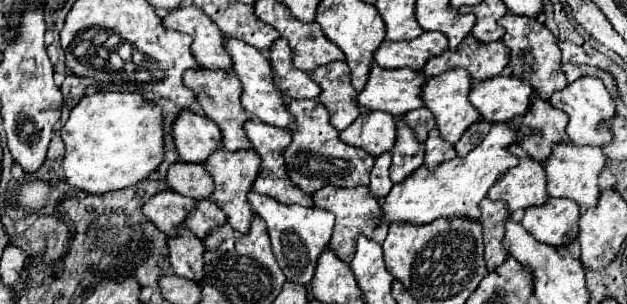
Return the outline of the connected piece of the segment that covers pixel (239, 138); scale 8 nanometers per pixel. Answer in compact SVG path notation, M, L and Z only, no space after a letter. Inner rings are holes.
M199 69L199 71L187 71L183 81L187 83L189 89L193 89L199 97L199 105L203 107L205 115L209 119L213 119L221 131L223 131L223 143L225 149L229 151L241 151L241 149L253 149L243 125L247 123L247 119L251 119L247 115L247 111L243 111L243 105L239 101L239 93L241 85L239 85L239 77L235 77L235 73L223 73L223 71L209 71L209 69Z

